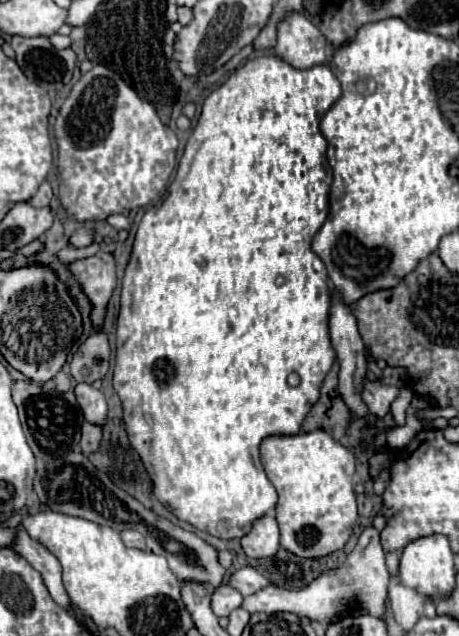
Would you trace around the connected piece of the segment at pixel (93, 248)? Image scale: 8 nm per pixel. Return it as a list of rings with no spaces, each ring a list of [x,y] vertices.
[[[96,243],[91,244],[91,246],[88,246],[87,248],[75,248],[72,246],[68,246],[58,253],[58,257],[61,261],[69,263],[74,262],[75,260],[80,260],[83,258],[88,258],[89,256],[93,256],[99,251],[100,247]]]

